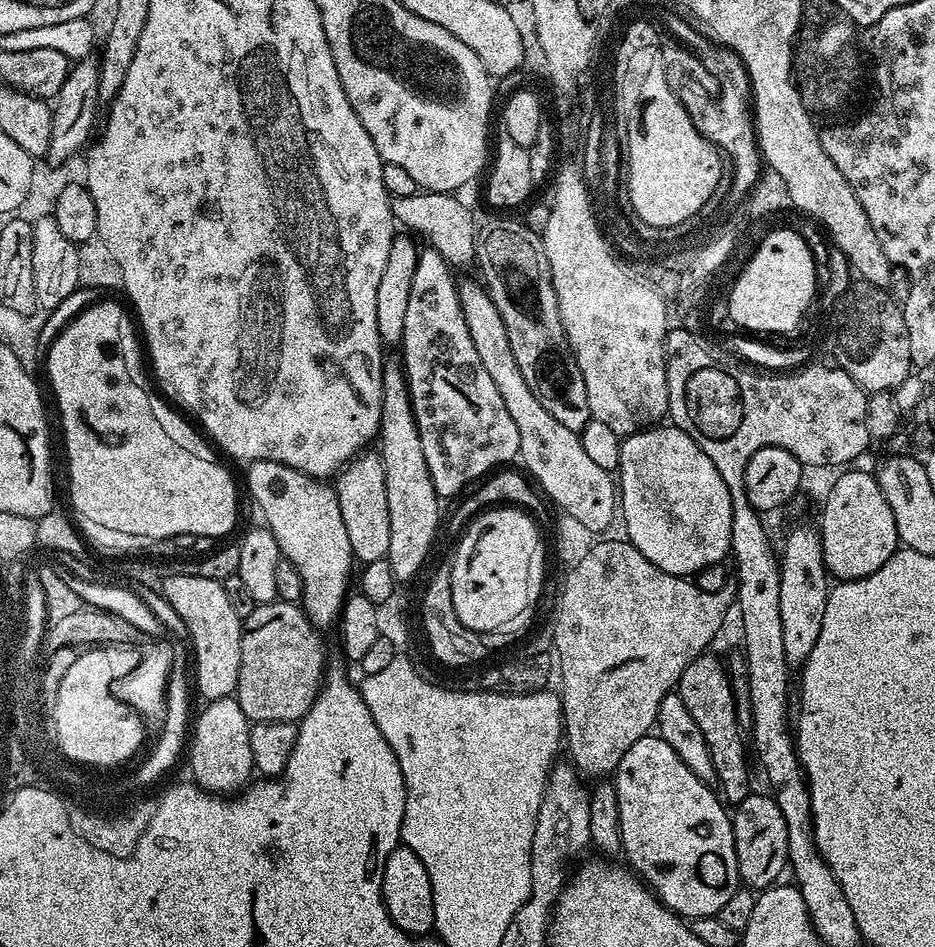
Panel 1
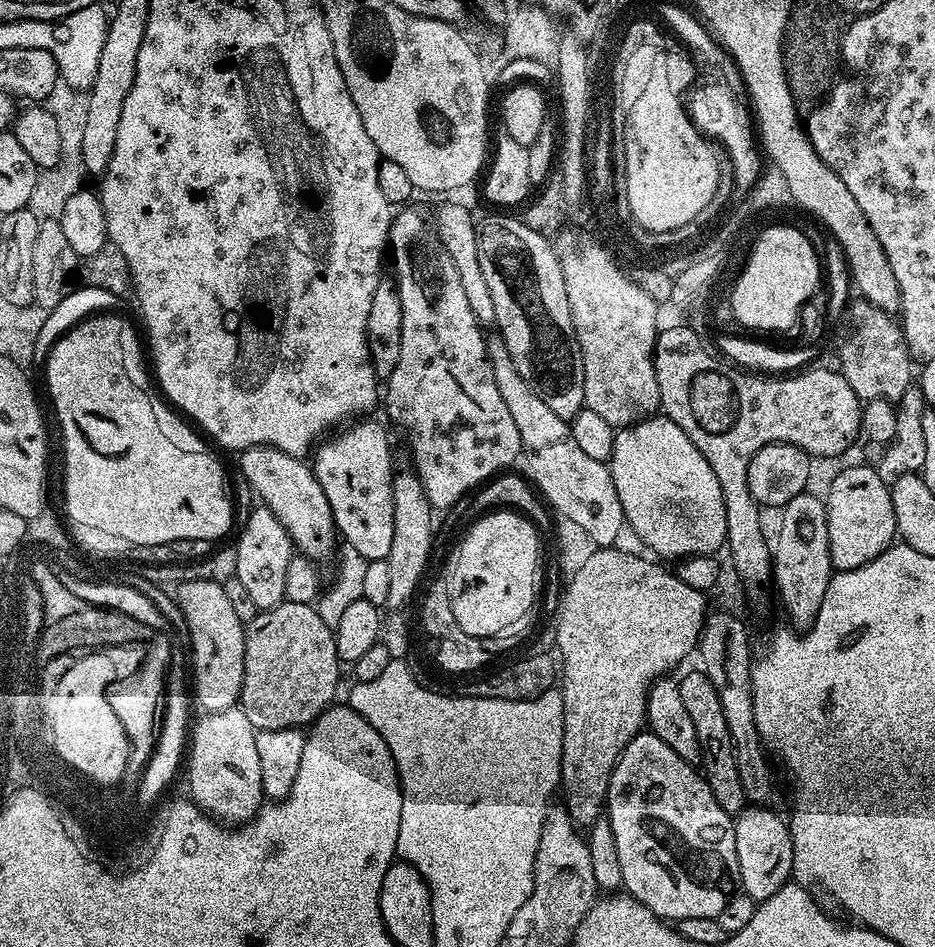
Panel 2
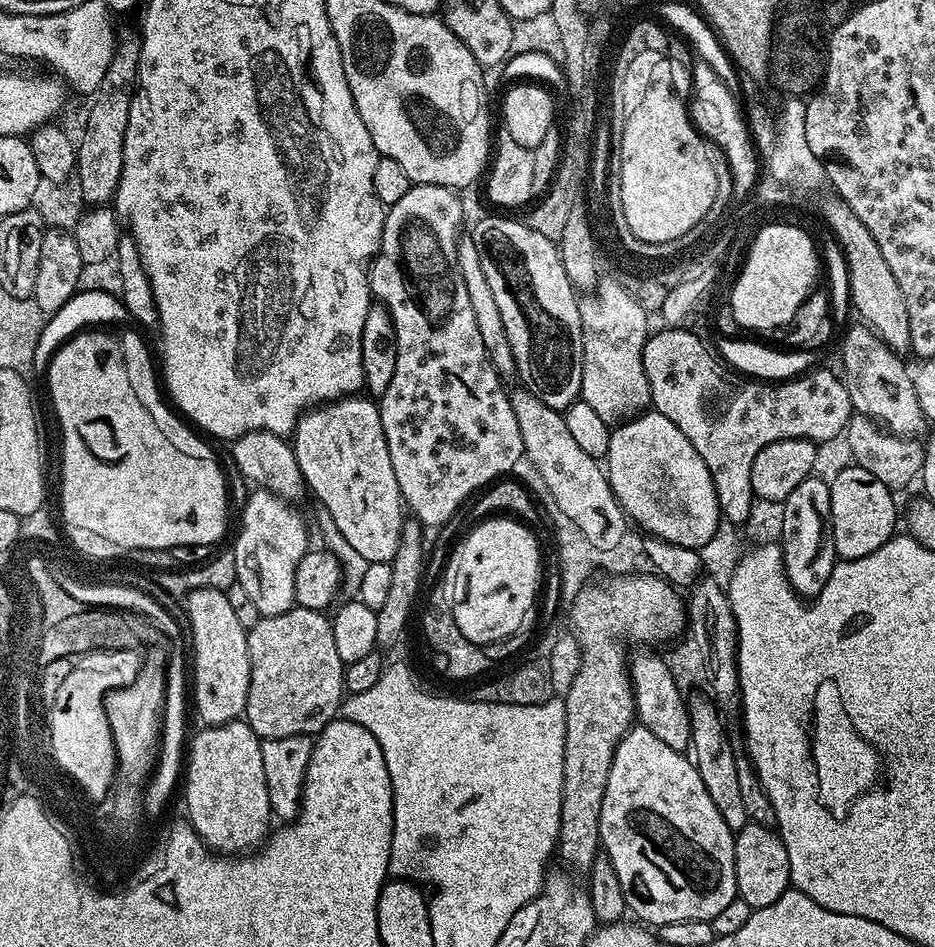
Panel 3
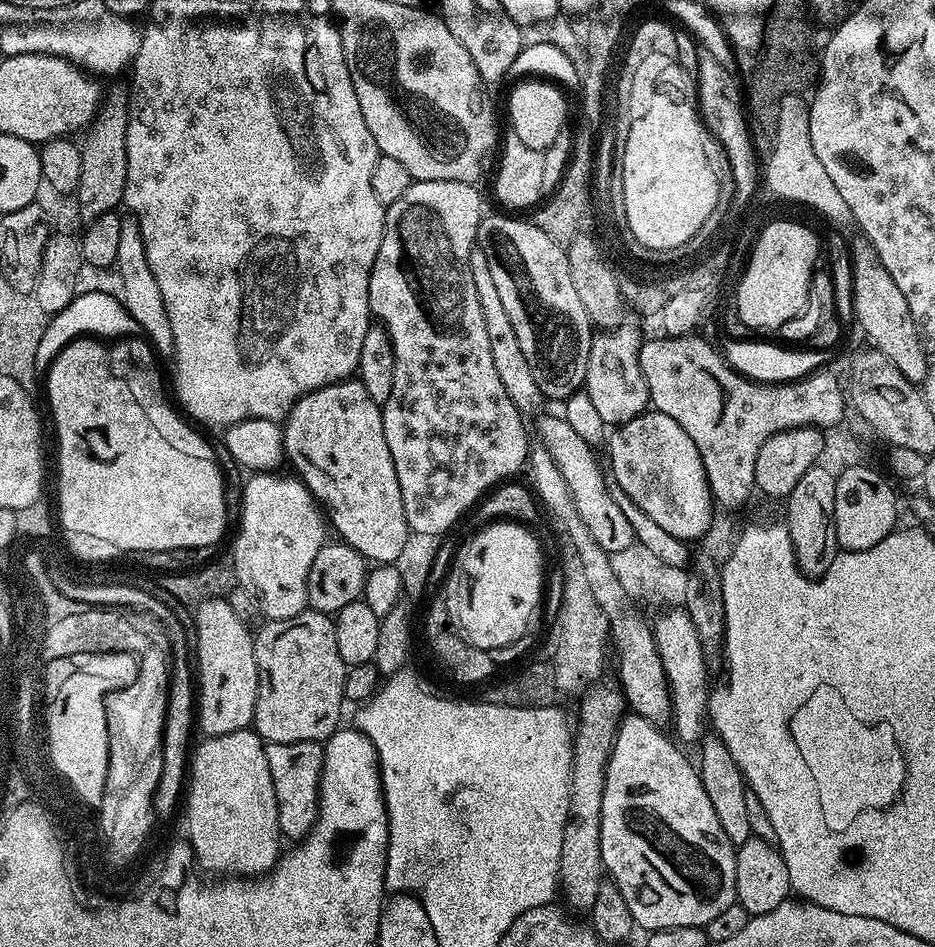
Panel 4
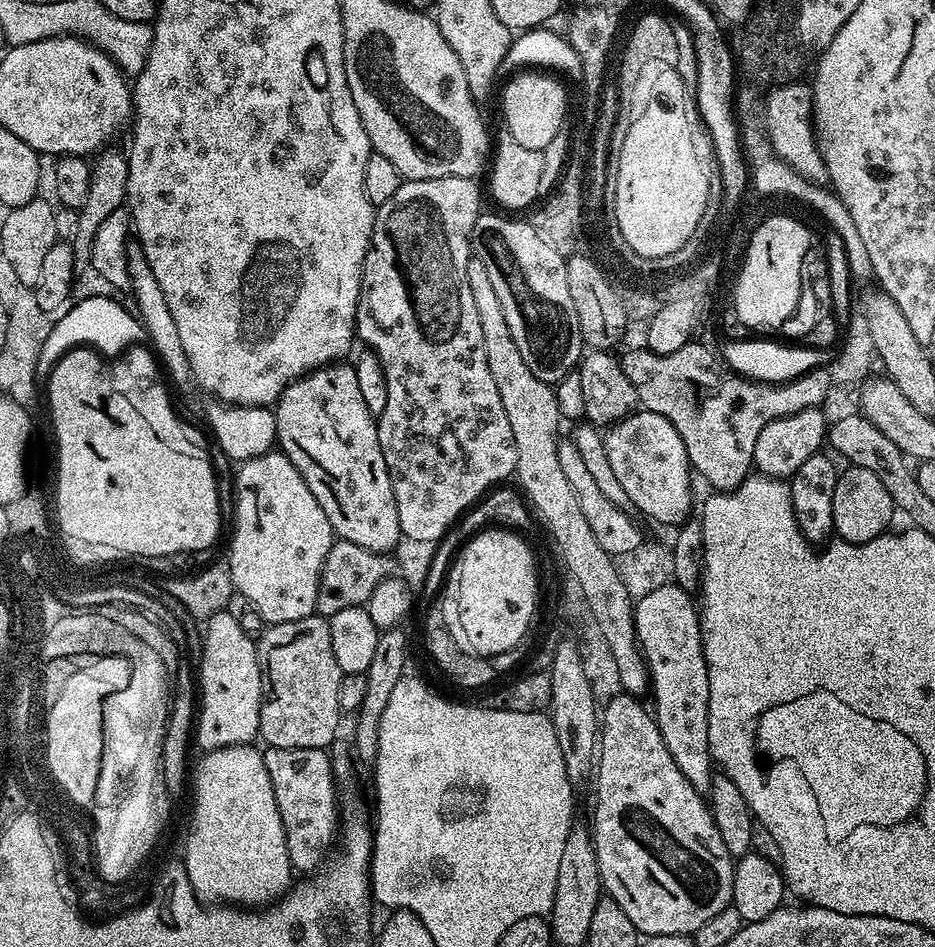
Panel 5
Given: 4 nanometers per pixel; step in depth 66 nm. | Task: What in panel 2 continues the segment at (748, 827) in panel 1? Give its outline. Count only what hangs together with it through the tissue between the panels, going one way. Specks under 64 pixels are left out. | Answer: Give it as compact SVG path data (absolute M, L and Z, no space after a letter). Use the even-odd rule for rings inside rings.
M745 805L733 821L735 826L735 853L738 854L738 882L741 889L754 901L765 900L791 879L793 842L787 821L765 805Z

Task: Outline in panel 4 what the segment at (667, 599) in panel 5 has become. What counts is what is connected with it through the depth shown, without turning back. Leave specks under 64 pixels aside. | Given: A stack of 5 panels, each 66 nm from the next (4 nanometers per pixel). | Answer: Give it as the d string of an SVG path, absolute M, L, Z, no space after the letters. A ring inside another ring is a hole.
M670 608L653 621L653 638L666 670L668 689L671 692L672 727L679 743L695 745L705 733L710 683L706 670L706 652L688 613L682 608Z

